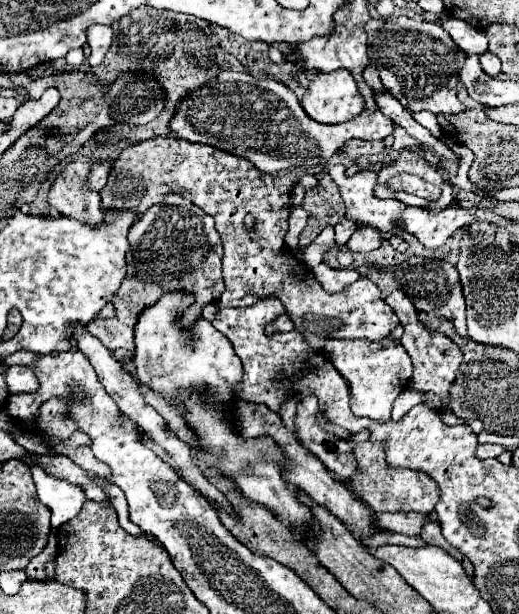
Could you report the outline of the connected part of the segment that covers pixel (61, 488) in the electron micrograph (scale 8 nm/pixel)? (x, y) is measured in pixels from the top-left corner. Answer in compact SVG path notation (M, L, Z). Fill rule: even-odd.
M31 466L31 474L37 486L37 498L51 510L51 528L59 529L61 524L69 522L69 518L81 512L85 502L85 494L77 490L77 486L69 486L69 482L61 482L57 478L49 478L41 474L37 466Z

